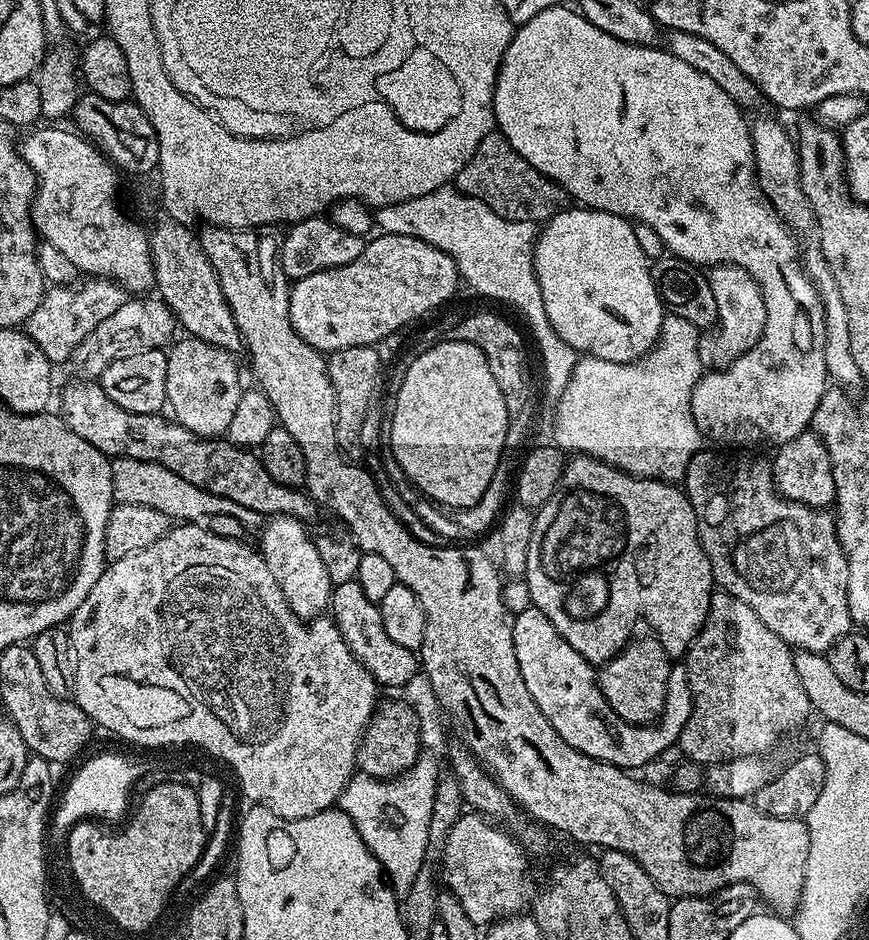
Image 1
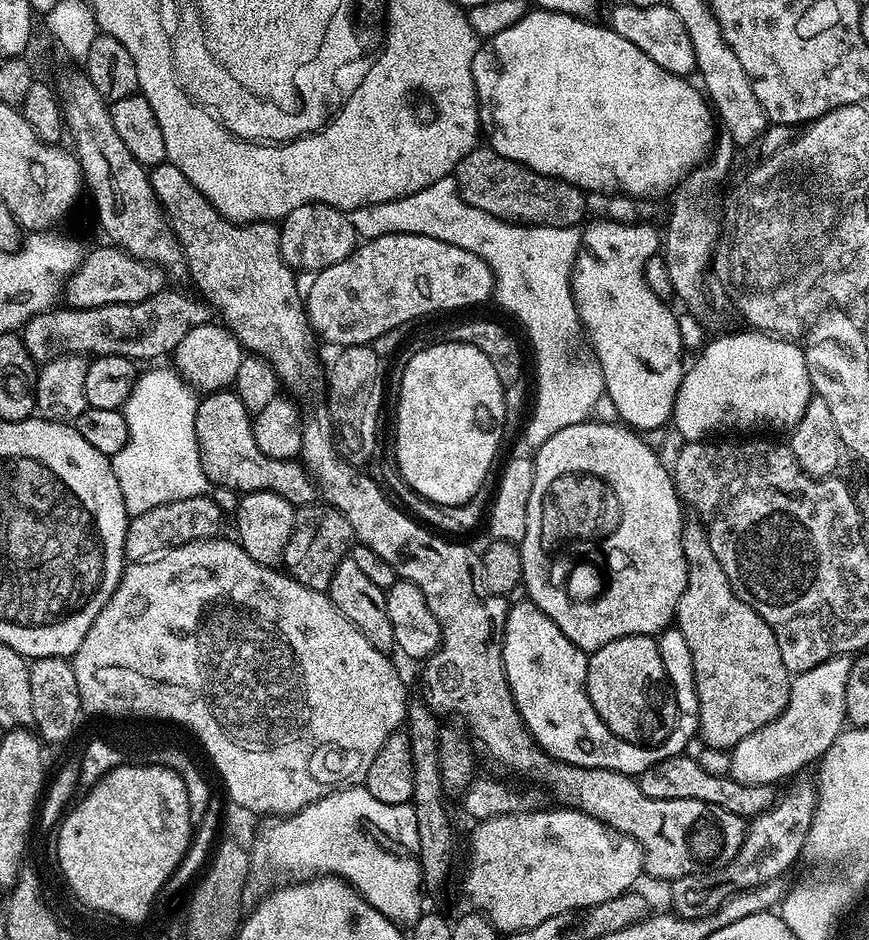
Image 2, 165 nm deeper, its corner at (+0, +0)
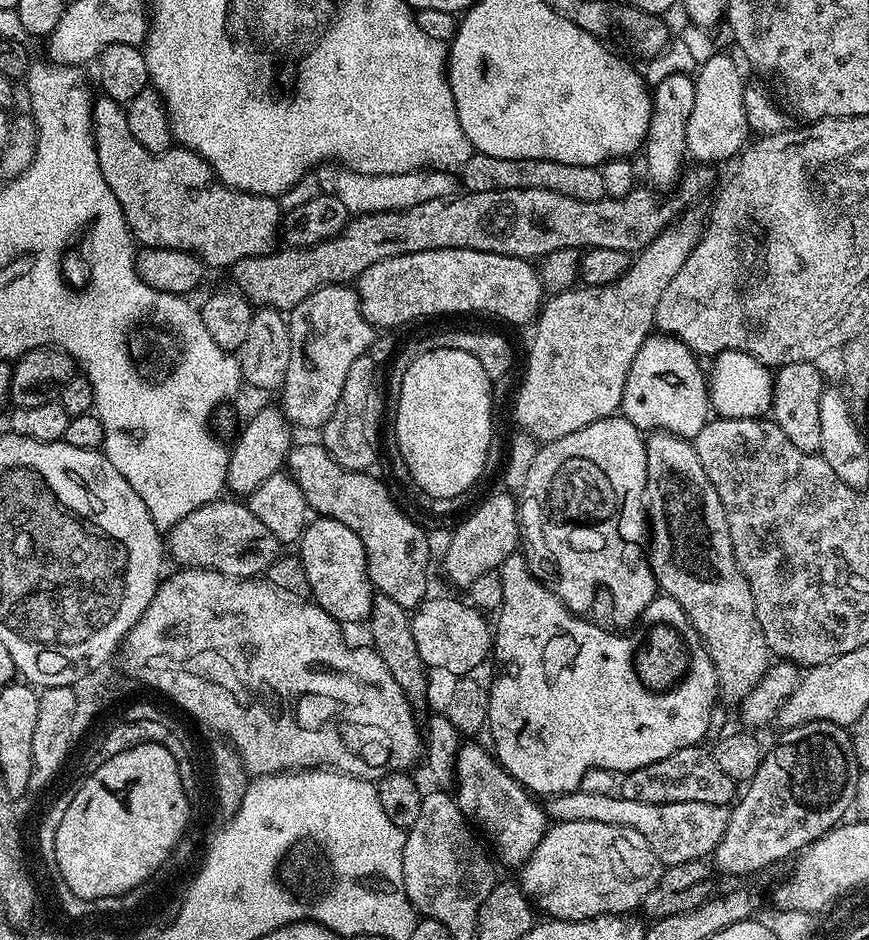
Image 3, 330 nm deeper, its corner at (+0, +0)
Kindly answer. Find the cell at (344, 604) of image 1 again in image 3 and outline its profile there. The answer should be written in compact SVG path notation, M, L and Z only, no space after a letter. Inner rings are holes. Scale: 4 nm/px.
M325 516L309 519L308 526L298 541L298 555L306 570L311 599L322 610L326 610L326 614L330 614L344 626L356 624L359 620L360 623L367 621L374 589L368 577L362 538L358 538L358 534L350 530L350 526L342 526L342 522Z

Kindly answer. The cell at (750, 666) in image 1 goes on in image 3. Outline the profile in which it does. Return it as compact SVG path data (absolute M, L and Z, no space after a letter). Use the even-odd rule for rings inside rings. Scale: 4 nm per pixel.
M653 431L646 440L646 458L644 494L646 516L650 521L650 543L646 551L659 591L682 606L694 630L698 630L704 640L718 674L719 695L733 702L745 700L768 672L770 653L754 610L754 594L750 594L750 586L736 561L726 510L718 498L718 490L710 486L710 478L706 478L706 470L702 470L702 462L698 462L693 441L669 432Z

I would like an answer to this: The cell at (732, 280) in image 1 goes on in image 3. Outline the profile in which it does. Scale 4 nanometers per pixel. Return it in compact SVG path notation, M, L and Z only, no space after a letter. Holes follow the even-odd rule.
M717 54L699 65L694 79L694 110L686 126L688 156L700 164L715 164L720 160L739 157L749 143L750 129L746 122L744 90L746 80L740 77L740 68L728 56Z

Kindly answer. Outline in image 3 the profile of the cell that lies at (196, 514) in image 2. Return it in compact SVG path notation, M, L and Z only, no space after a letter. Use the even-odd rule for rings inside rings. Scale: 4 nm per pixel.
M221 498L212 500L206 506L198 506L182 522L178 522L173 528L166 532L166 552L169 557L177 560L177 565L189 568L213 568L216 572L221 572L227 576L238 576L241 578L256 578L267 573L271 569L273 562L282 554L282 545L270 530L266 530L266 525L260 519L254 518L254 514L248 509L247 503L236 498Z

